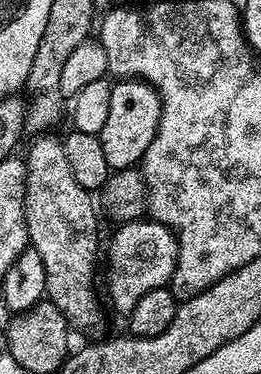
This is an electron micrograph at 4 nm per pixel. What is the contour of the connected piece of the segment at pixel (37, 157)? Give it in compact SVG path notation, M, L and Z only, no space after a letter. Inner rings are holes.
M50 133L38 136L30 145L26 162L26 197L23 201L26 215L26 227L29 231L29 244L44 262L47 298L56 301L67 322L92 322L98 311L96 295L92 283L94 265L98 253L98 221L92 199L93 194L77 183L72 169L65 158L61 138Z

